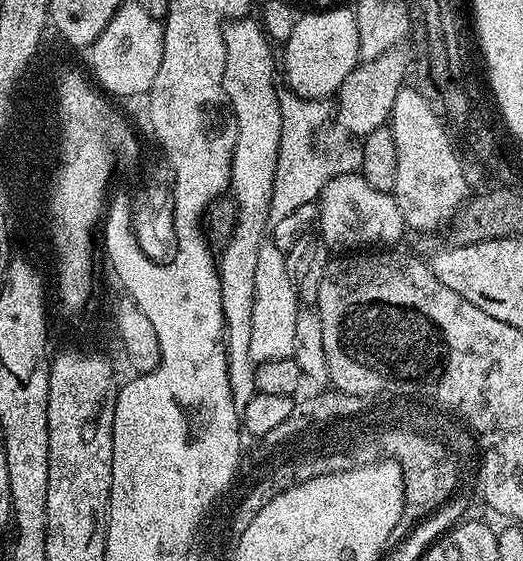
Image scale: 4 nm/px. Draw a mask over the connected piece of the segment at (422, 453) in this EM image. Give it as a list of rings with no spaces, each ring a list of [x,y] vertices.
[[[388,433],[382,441],[386,447],[386,456],[397,462],[402,469],[405,479],[405,499],[402,506],[402,517],[397,521],[389,536],[390,544],[398,544],[398,537],[405,538],[414,528],[416,522],[425,520],[435,510],[441,508],[455,494],[459,482],[454,480],[454,467],[452,461],[444,457],[440,447],[430,445],[428,441],[416,435],[398,435]]]

